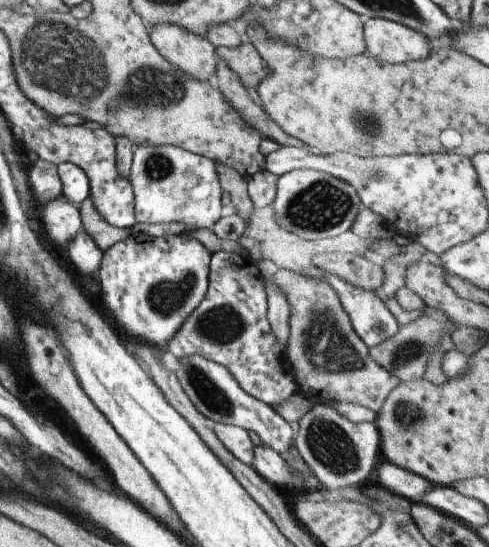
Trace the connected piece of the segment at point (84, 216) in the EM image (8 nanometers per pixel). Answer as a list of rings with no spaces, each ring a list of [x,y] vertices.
[[[89,197],[80,203],[78,212],[85,233],[93,239],[95,245],[97,245],[101,251],[105,251],[105,249],[109,249],[111,245],[119,243],[121,239],[133,235],[131,228],[121,229],[111,227],[109,223],[105,223],[105,219],[95,211],[93,201],[91,201]]]

